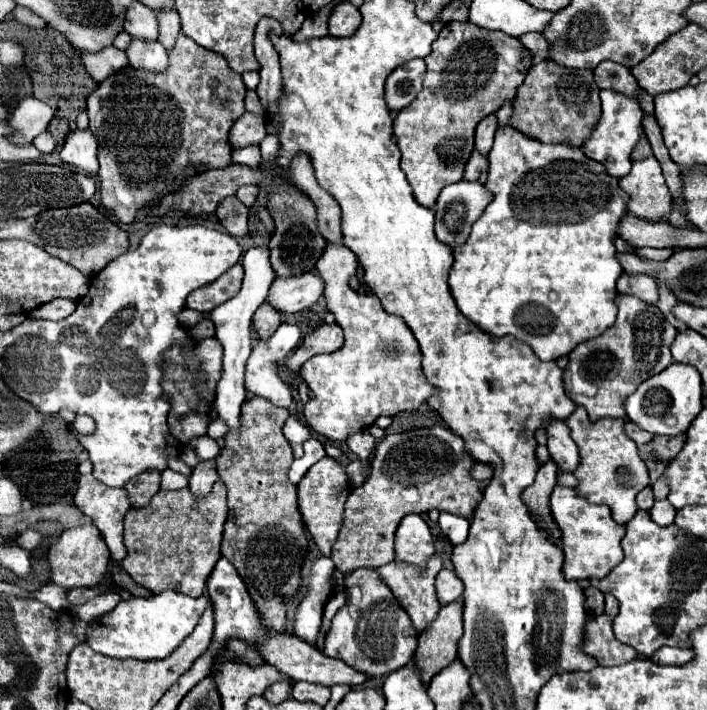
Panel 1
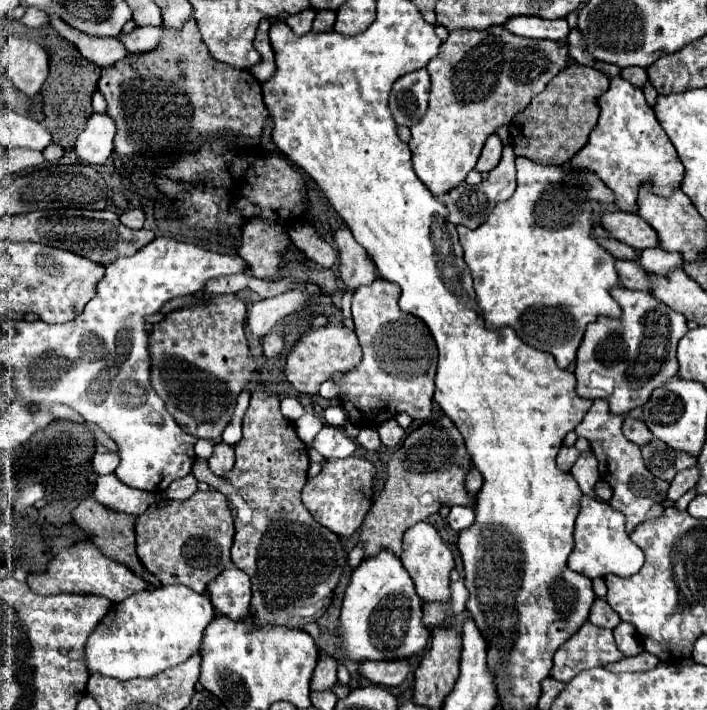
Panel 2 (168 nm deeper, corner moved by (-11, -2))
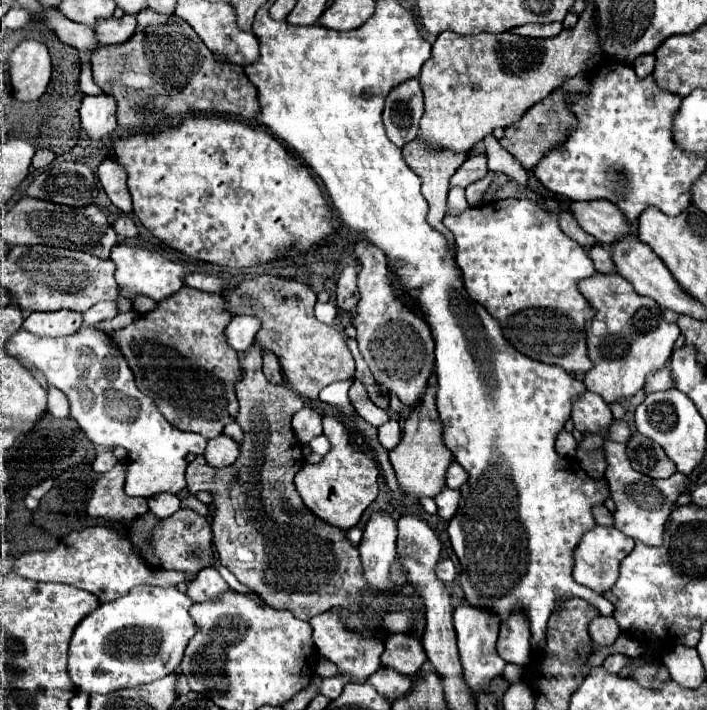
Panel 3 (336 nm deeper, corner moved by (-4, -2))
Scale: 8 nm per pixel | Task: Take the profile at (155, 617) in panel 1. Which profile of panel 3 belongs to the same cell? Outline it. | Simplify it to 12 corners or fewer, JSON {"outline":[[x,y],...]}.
{"outline":[[135,587],[75,629],[69,675],[111,693],[179,669],[179,587]]}

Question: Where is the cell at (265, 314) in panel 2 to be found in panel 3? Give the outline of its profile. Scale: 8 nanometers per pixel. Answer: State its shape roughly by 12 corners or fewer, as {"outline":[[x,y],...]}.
{"outline":[[235,315],[225,331],[227,343],[243,353],[255,343],[261,321]]}

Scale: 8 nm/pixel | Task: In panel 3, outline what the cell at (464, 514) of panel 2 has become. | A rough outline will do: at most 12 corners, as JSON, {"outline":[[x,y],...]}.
{"outline":[[459,491],[437,495],[437,513],[449,521],[459,509]]}

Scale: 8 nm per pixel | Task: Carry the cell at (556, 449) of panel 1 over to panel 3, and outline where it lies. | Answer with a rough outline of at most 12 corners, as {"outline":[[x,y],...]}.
{"outline":[[605,505],[593,507],[593,517],[601,525],[613,525]]}

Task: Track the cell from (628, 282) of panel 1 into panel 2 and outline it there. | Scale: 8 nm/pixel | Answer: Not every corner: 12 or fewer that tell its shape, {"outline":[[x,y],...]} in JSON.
{"outline":[[616,261],[620,285],[650,291],[636,261]]}

